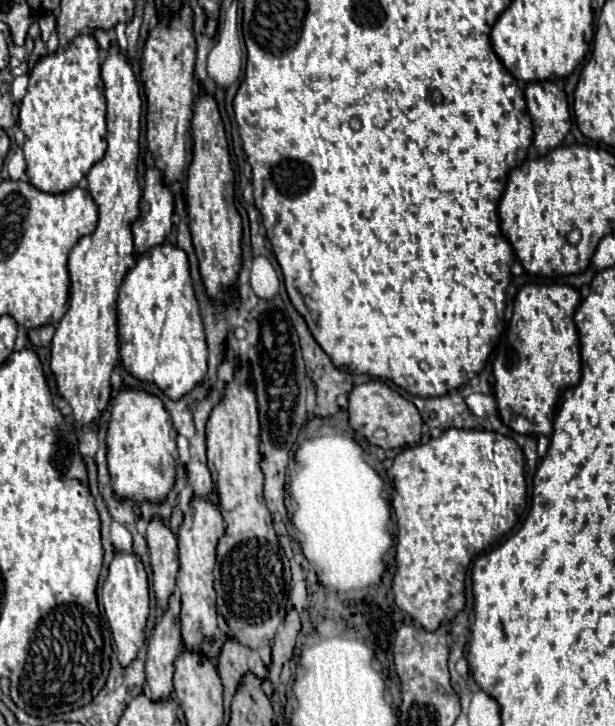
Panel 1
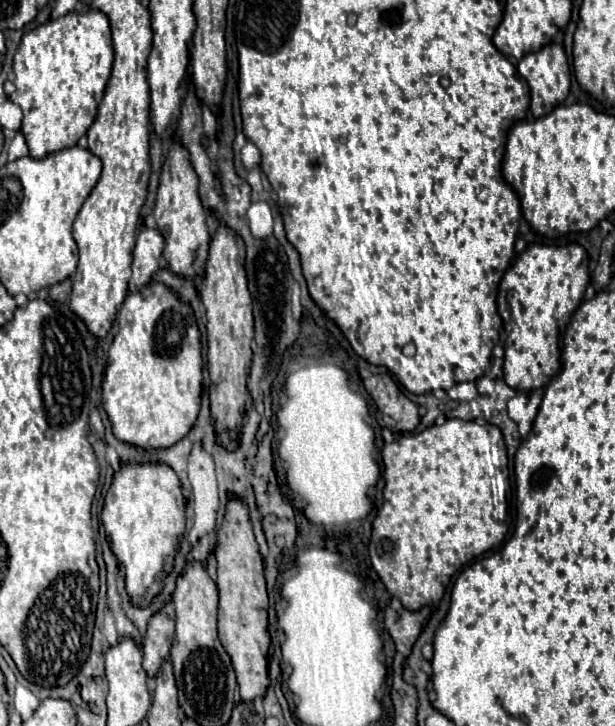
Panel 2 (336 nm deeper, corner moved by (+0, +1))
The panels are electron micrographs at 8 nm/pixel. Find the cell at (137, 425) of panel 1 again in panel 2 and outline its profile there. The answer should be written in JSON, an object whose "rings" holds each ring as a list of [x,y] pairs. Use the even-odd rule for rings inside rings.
{"rings":[[[122,463],[120,471],[114,475],[112,487],[106,495],[102,523],[108,533],[110,549],[118,559],[118,565],[124,569],[126,591],[130,601],[138,607],[148,607],[152,599],[162,591],[162,581],[170,575],[174,557],[180,549],[180,541],[184,535],[184,495],[176,473],[166,465],[130,465]]]}

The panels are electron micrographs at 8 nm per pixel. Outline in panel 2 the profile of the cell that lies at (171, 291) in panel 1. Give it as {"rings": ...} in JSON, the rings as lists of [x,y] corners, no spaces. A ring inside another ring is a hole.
{"rings":[[[158,283],[126,297],[102,381],[102,407],[112,421],[114,437],[144,451],[166,449],[192,429],[200,395],[202,351],[192,309]]]}

